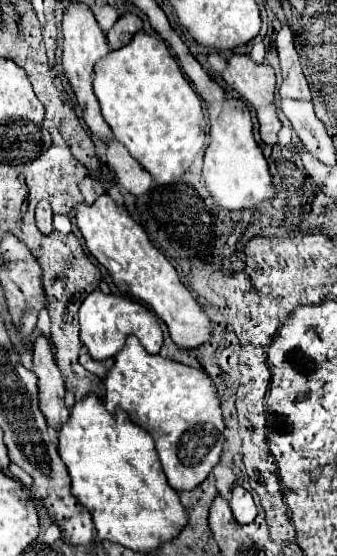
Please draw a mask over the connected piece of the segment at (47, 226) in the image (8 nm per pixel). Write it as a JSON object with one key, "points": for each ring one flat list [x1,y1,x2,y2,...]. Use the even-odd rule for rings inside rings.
{"points":[[40,201,36,207,36,225,44,235,50,235,54,231,52,227,52,209,48,201]]}

